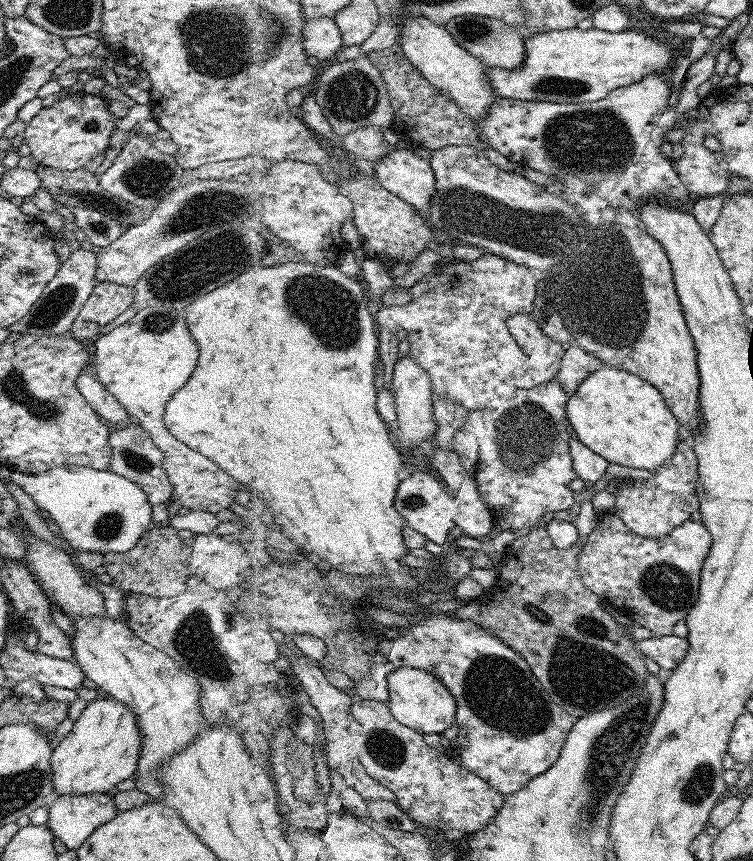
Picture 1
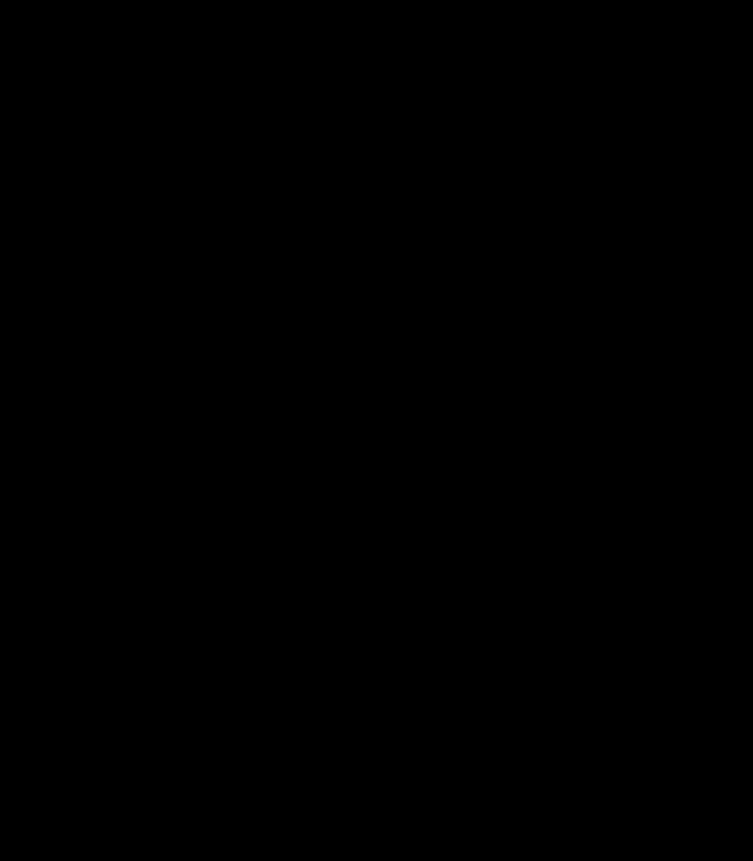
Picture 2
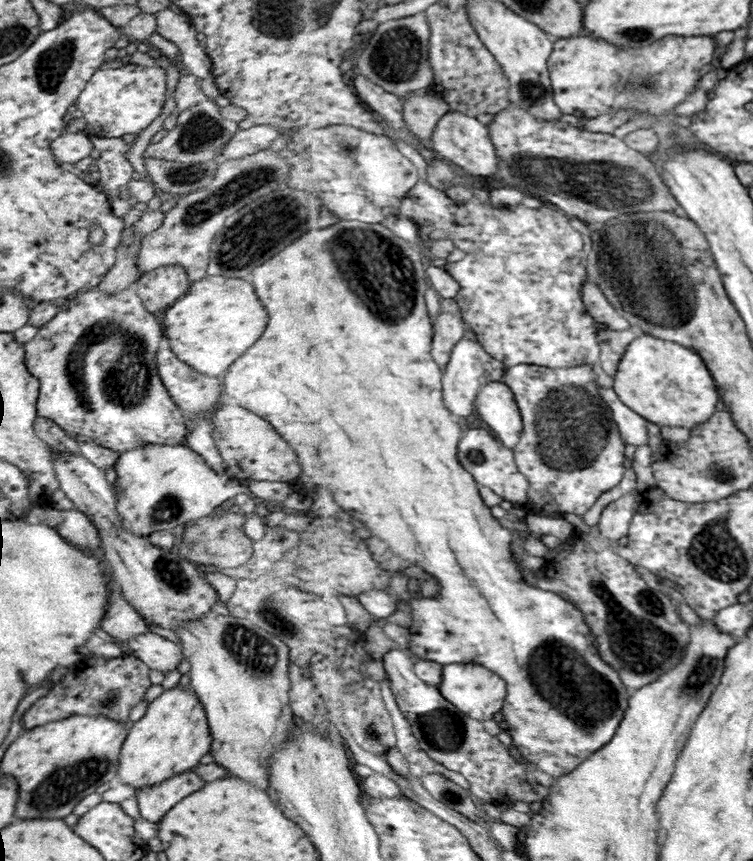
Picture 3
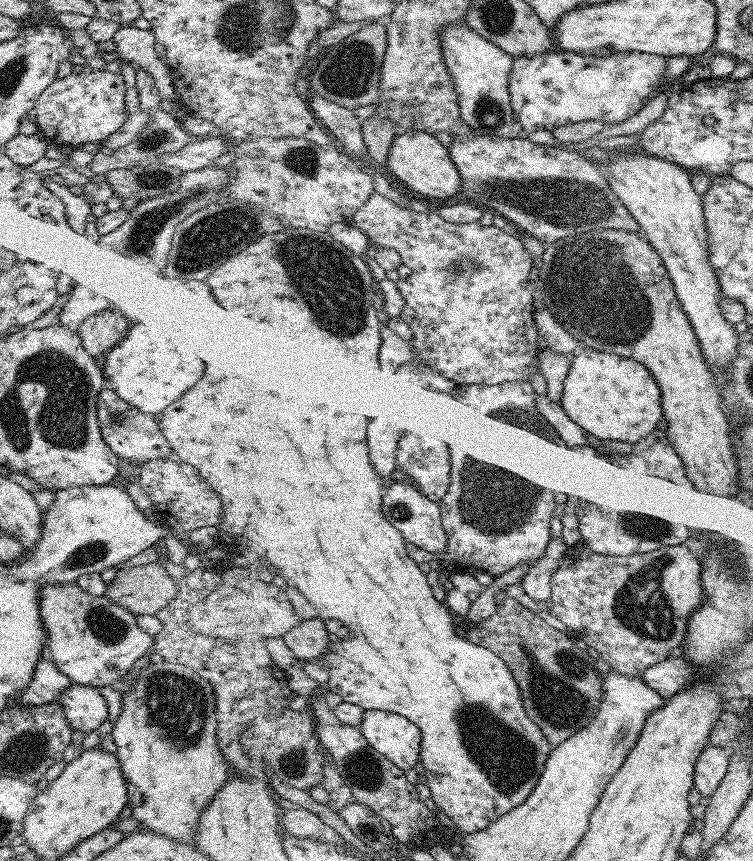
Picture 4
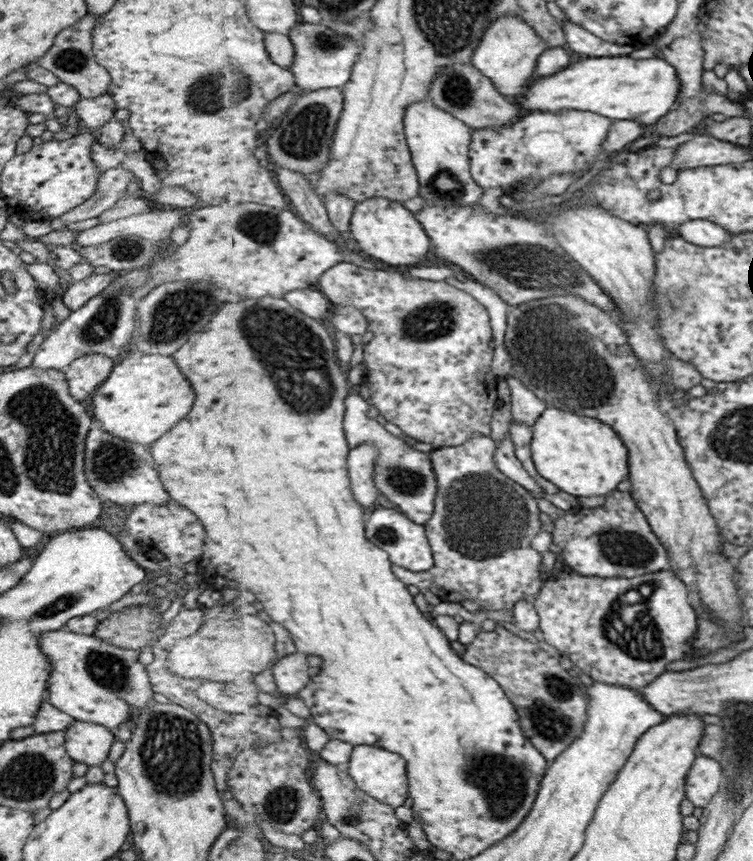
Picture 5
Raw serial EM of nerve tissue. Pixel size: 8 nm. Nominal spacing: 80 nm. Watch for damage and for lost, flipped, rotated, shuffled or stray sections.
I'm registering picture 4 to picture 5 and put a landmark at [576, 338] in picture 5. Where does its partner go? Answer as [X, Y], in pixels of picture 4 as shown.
[612, 274]

